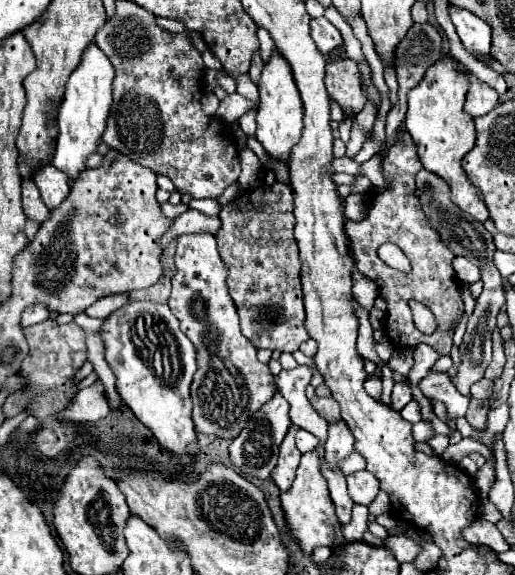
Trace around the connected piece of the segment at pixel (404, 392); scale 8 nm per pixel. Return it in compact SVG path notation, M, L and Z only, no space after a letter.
M398 381L394 385L394 391L392 391L392 407L394 407L394 411L402 411L410 401L412 401L410 385L406 381Z

